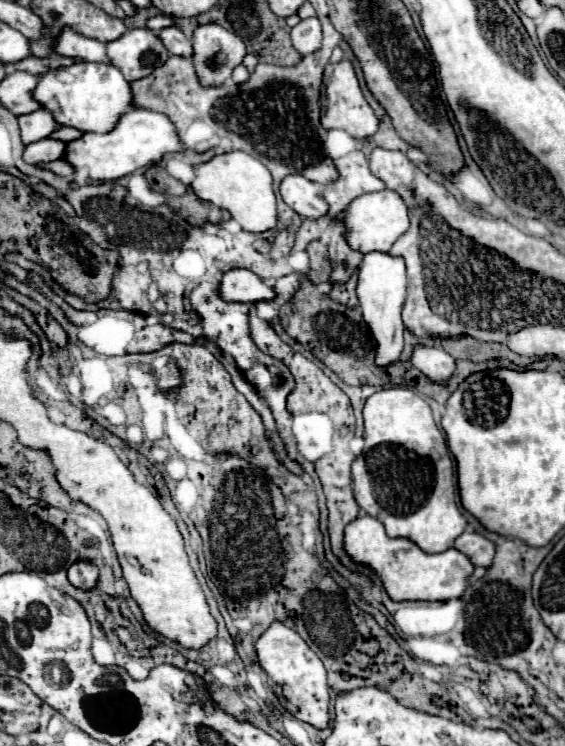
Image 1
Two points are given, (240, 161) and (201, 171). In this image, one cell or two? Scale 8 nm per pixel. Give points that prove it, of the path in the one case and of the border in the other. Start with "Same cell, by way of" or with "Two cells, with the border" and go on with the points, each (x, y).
Same cell, by way of (214, 171)

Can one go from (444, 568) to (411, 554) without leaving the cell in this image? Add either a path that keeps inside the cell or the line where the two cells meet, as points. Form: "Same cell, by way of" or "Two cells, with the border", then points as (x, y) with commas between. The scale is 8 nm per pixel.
Same cell, by way of (430, 562)

